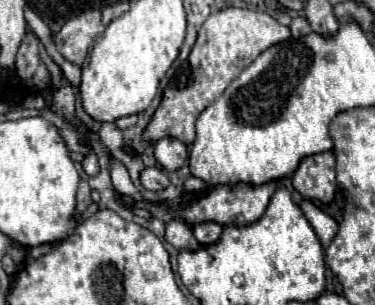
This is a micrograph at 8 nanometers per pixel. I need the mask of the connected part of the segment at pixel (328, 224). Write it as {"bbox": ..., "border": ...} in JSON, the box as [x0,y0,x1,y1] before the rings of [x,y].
{"bbox":[300,200,338,248],"border":[[[304,200],[304,202],[300,204],[300,208],[302,208],[302,212],[306,214],[306,218],[310,218],[310,224],[314,226],[314,230],[316,230],[322,246],[326,248],[326,246],[332,242],[334,234],[338,232],[338,224],[334,222],[332,216],[324,214],[324,212],[322,212],[320,208],[316,208],[310,200]]]}

